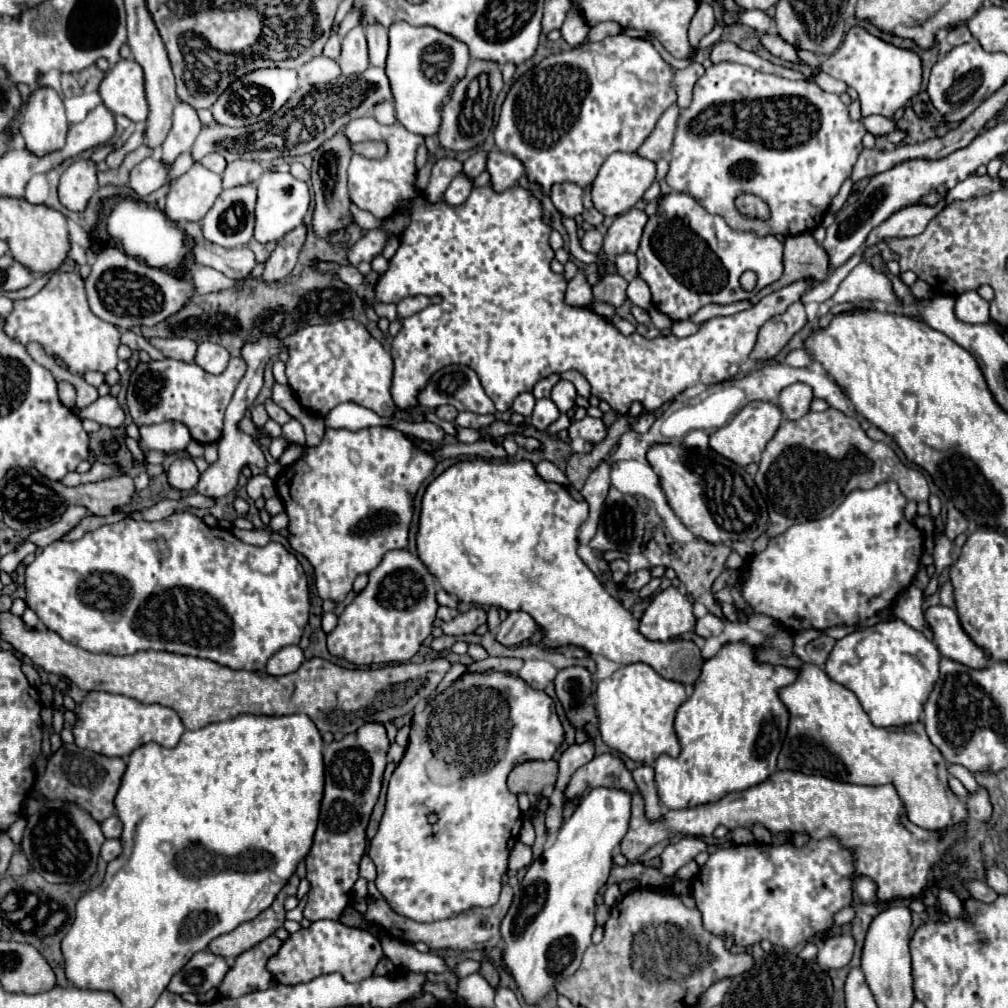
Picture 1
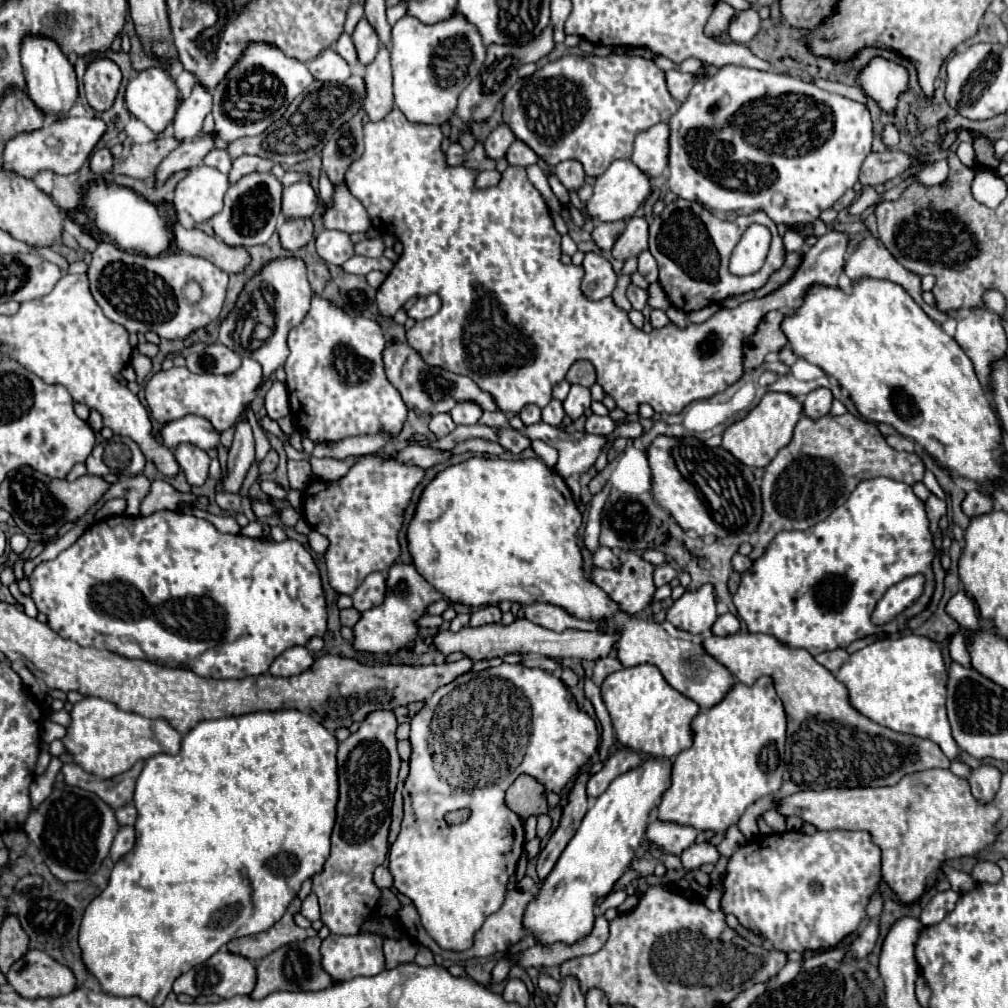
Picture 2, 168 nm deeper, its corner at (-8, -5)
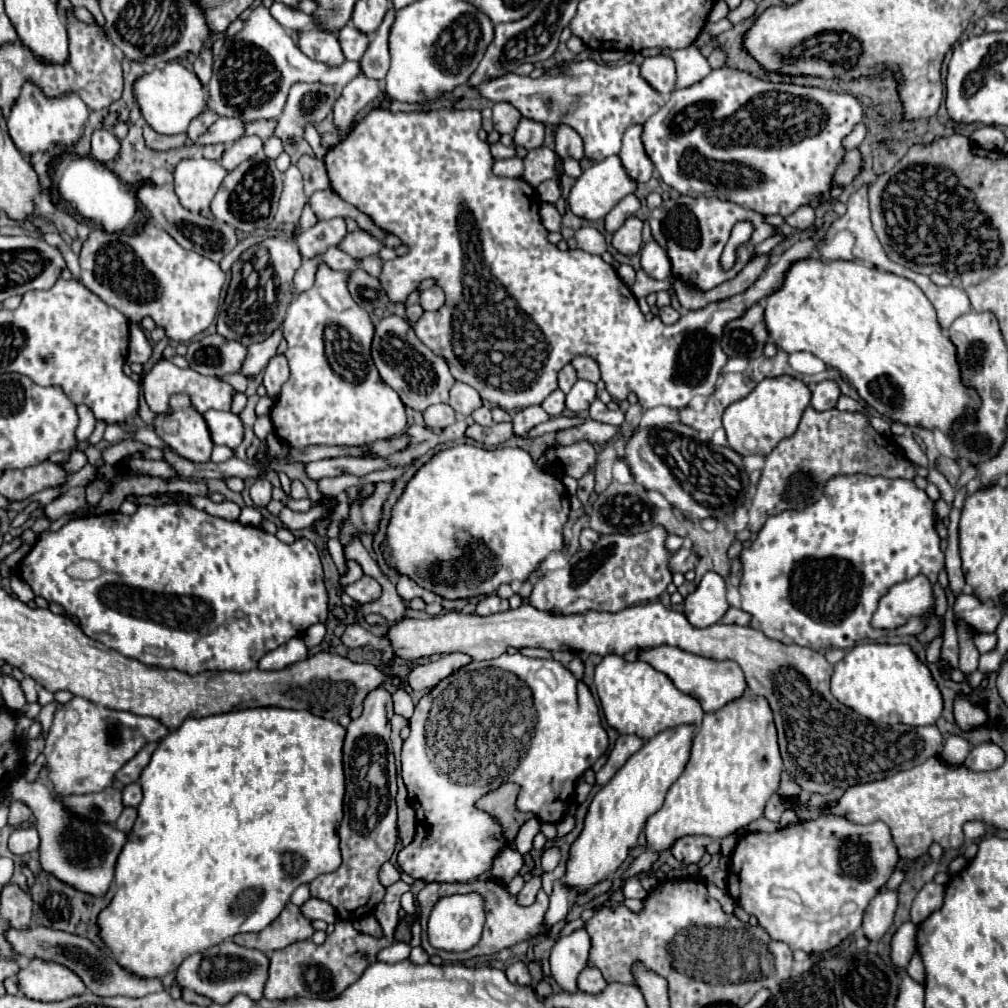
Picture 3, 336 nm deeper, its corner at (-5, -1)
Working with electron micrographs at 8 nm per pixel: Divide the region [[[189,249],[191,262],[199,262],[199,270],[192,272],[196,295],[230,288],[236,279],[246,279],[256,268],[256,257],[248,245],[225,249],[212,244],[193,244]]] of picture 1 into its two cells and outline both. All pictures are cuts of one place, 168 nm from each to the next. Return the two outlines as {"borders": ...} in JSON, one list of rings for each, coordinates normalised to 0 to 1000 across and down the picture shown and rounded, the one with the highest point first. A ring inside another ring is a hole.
{"borders":[[[[191,242],[188,247],[189,260],[212,266],[227,277],[244,277],[254,266],[254,255],[246,243],[223,247],[210,242]]],[[[197,264],[195,270],[191,268],[190,273],[194,281],[194,293],[218,290],[220,287],[228,286],[233,278],[227,277],[223,272],[216,270],[206,264]]]]}

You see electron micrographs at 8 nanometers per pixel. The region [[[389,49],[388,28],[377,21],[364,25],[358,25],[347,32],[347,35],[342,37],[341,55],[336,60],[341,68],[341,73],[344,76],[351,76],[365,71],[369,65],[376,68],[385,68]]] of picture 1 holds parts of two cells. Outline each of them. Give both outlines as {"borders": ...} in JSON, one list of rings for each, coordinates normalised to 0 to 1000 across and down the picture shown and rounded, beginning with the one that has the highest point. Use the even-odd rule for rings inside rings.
{"borders":[[[[370,21],[363,26],[363,39],[367,64],[382,67],[386,49],[385,28]]],[[[355,25],[339,37],[338,55],[333,60],[341,75],[362,70],[367,64],[363,27]]]]}

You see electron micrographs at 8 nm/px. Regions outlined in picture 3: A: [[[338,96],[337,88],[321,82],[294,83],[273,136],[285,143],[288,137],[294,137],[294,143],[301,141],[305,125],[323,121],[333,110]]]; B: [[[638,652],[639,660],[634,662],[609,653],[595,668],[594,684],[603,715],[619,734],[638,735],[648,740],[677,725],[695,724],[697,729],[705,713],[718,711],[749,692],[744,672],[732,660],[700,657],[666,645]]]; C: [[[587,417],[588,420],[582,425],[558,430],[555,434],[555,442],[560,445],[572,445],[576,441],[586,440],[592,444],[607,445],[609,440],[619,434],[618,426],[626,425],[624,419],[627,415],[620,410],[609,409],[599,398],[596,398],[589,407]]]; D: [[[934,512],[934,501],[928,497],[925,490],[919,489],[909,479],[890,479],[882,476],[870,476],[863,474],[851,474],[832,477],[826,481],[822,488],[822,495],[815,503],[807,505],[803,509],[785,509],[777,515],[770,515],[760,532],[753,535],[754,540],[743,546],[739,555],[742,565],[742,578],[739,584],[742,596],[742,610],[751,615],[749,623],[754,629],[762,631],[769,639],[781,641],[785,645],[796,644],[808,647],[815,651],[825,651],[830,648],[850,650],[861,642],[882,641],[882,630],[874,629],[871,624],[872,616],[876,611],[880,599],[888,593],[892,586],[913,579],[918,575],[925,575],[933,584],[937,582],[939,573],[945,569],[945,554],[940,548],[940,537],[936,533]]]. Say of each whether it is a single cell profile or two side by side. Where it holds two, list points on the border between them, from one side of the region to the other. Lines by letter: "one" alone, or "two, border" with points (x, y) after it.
A: one
B: two, border (639, 660), (649, 662), (657, 670), (663, 672), (681, 690), (691, 694), (705, 712)
C: two, border (588, 419), (599, 420), (603, 423), (617, 426)
D: one

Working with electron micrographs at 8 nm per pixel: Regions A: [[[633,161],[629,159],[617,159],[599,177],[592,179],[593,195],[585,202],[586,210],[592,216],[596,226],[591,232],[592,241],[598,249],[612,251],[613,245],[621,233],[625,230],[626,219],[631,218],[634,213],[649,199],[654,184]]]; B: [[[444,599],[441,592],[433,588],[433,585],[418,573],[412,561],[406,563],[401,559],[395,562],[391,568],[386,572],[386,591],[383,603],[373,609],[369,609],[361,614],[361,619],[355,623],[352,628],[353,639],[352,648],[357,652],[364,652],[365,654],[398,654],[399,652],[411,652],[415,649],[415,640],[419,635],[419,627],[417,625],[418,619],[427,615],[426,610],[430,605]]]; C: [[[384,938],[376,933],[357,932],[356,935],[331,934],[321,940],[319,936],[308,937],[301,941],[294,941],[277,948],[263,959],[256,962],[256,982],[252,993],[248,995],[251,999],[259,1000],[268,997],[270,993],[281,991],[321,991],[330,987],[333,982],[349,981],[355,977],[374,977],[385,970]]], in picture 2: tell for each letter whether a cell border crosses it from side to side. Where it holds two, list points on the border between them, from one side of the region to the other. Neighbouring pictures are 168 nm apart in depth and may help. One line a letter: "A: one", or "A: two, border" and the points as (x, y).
A: two, border (625, 220), (599, 221), (597, 223)
B: one
C: two, border (322, 940), (319, 946), (319, 966), (334, 981)

